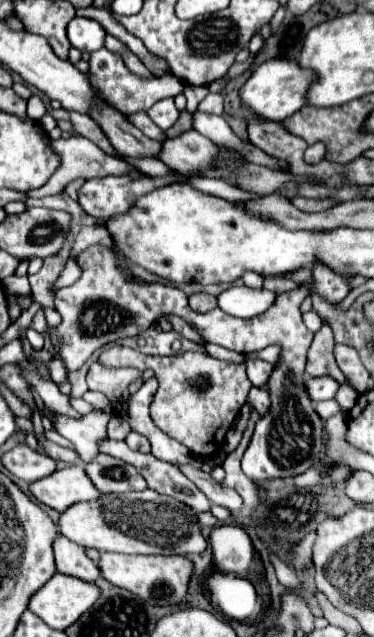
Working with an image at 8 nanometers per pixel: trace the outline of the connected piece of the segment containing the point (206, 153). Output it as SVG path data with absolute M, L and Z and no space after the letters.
M191 129L173 139L165 139L161 143L157 159L175 171L187 171L203 169L203 165L207 165L215 153L219 153L219 145L211 143L207 137Z

